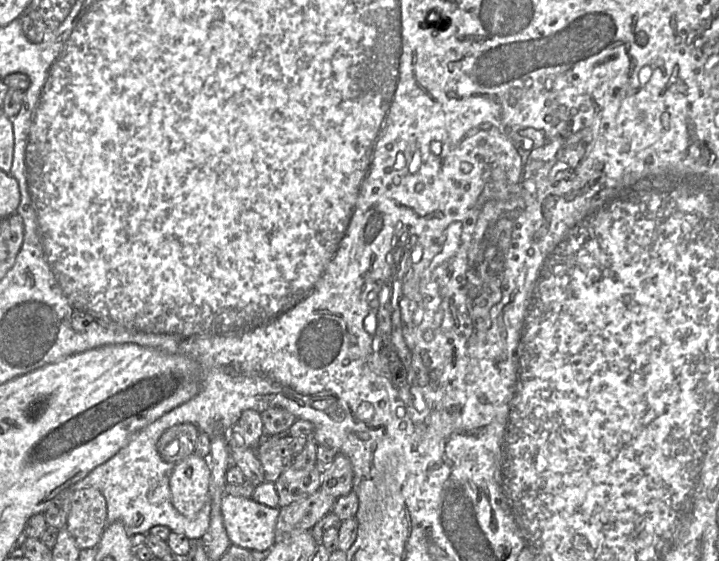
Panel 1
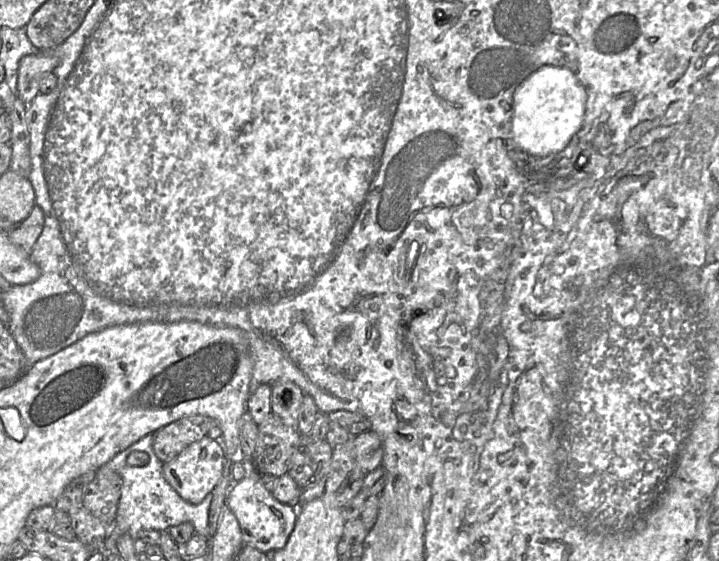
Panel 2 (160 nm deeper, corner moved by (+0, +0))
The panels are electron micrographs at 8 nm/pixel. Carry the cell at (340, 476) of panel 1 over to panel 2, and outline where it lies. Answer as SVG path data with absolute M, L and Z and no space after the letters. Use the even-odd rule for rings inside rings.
M373 431L353 436L354 457L365 474L381 467L383 460L383 444Z

